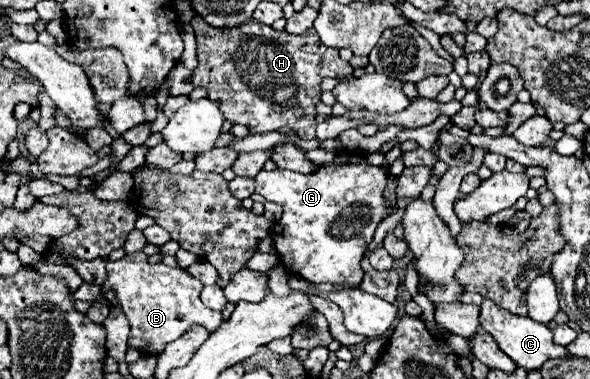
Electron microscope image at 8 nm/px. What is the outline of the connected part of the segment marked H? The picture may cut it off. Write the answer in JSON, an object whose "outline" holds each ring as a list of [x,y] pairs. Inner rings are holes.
{"outline":[[[194,16],[190,26],[196,34],[196,56],[198,56],[198,68],[192,74],[194,86],[204,86],[208,90],[208,98],[220,100],[220,110],[224,112],[226,120],[248,126],[250,134],[266,134],[274,132],[278,128],[292,128],[300,138],[312,140],[316,132],[316,104],[320,102],[320,82],[326,76],[338,76],[344,72],[344,76],[352,74],[352,66],[348,62],[342,62],[338,48],[328,48],[320,42],[320,36],[316,36],[314,30],[308,30],[306,34],[288,34],[274,30],[272,26],[260,24],[256,20],[248,20],[236,28],[214,28],[210,26],[202,16]],[[256,120],[264,120],[264,128],[256,128]]]}

